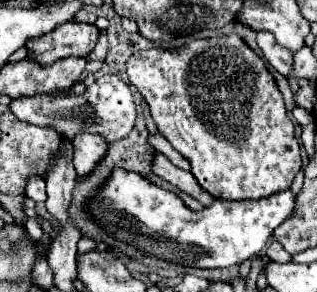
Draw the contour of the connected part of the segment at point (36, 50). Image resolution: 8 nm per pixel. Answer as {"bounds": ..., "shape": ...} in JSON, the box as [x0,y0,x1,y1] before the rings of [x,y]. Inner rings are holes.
{"bounds":[27,23,99,65],"shape":[[[63,23],[51,31],[51,35],[41,35],[39,39],[29,39],[27,59],[39,65],[51,65],[65,57],[87,57],[99,39],[99,31],[89,23]]]}

